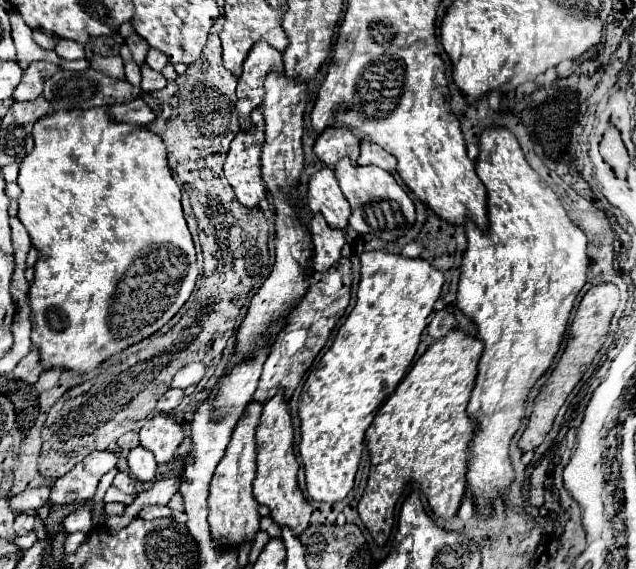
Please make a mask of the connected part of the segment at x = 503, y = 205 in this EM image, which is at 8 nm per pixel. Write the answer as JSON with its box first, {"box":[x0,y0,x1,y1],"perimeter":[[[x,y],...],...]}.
{"box":[457,126,587,504],"perimeter":[[[489,126],[479,138],[479,158],[475,160],[477,176],[487,188],[487,232],[481,230],[473,220],[465,220],[467,250],[463,254],[457,306],[477,324],[477,338],[483,340],[485,348],[479,360],[479,374],[467,414],[477,420],[475,438],[471,442],[467,484],[473,498],[483,498],[491,504],[495,494],[505,494],[515,472],[509,460],[509,442],[517,432],[525,414],[525,400],[535,380],[551,366],[553,356],[563,340],[567,320],[573,302],[587,282],[587,238],[571,222],[561,200],[543,182],[543,178],[527,164],[521,146],[511,130],[503,126]]]}

